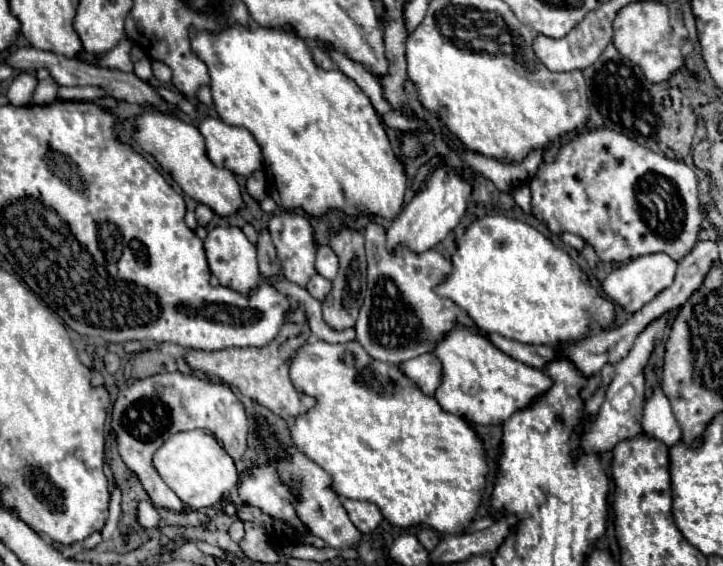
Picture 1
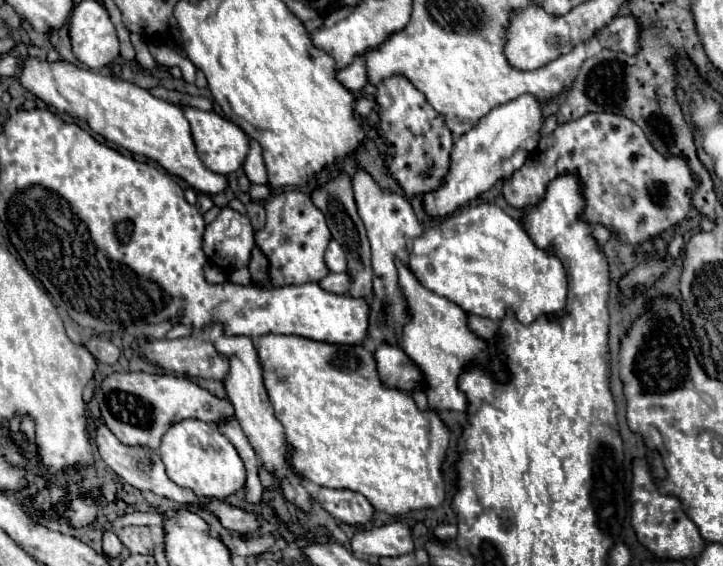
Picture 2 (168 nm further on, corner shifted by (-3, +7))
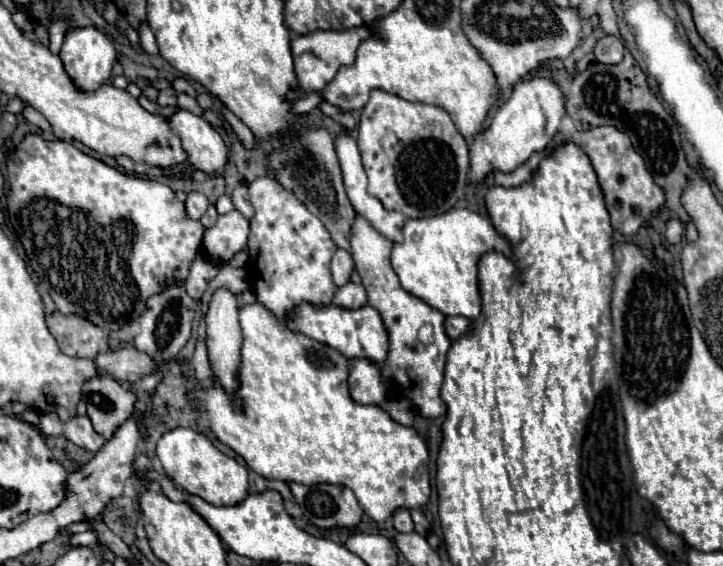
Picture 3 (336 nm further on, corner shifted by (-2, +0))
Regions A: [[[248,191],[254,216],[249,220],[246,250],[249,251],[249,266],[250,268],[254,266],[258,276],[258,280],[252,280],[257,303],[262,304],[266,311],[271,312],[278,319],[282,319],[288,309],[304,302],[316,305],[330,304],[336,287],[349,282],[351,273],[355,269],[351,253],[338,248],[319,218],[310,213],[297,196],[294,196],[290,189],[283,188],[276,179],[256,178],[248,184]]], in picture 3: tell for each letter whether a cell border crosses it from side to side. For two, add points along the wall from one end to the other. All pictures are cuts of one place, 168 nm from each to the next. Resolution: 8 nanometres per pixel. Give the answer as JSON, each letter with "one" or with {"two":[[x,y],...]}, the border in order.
{"A":{"two":[[338,248],[333,253],[330,261],[332,281],[336,286]]}}

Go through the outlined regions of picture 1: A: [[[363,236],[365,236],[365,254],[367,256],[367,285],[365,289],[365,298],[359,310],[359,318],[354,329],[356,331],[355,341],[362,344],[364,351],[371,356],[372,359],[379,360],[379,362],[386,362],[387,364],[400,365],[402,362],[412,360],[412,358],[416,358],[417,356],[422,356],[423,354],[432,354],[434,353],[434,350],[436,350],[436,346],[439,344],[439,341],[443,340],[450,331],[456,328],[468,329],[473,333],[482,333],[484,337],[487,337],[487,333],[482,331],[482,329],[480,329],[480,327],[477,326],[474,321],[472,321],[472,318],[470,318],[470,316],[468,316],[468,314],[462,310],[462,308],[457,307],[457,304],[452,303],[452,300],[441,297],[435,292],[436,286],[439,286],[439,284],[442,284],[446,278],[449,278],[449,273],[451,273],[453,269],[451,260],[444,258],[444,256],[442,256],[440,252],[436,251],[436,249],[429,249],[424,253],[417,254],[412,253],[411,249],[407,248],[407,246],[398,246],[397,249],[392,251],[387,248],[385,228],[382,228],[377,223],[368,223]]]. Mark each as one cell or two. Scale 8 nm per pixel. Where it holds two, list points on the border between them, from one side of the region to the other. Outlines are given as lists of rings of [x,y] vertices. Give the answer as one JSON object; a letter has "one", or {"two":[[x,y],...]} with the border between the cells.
{"A":"one"}

